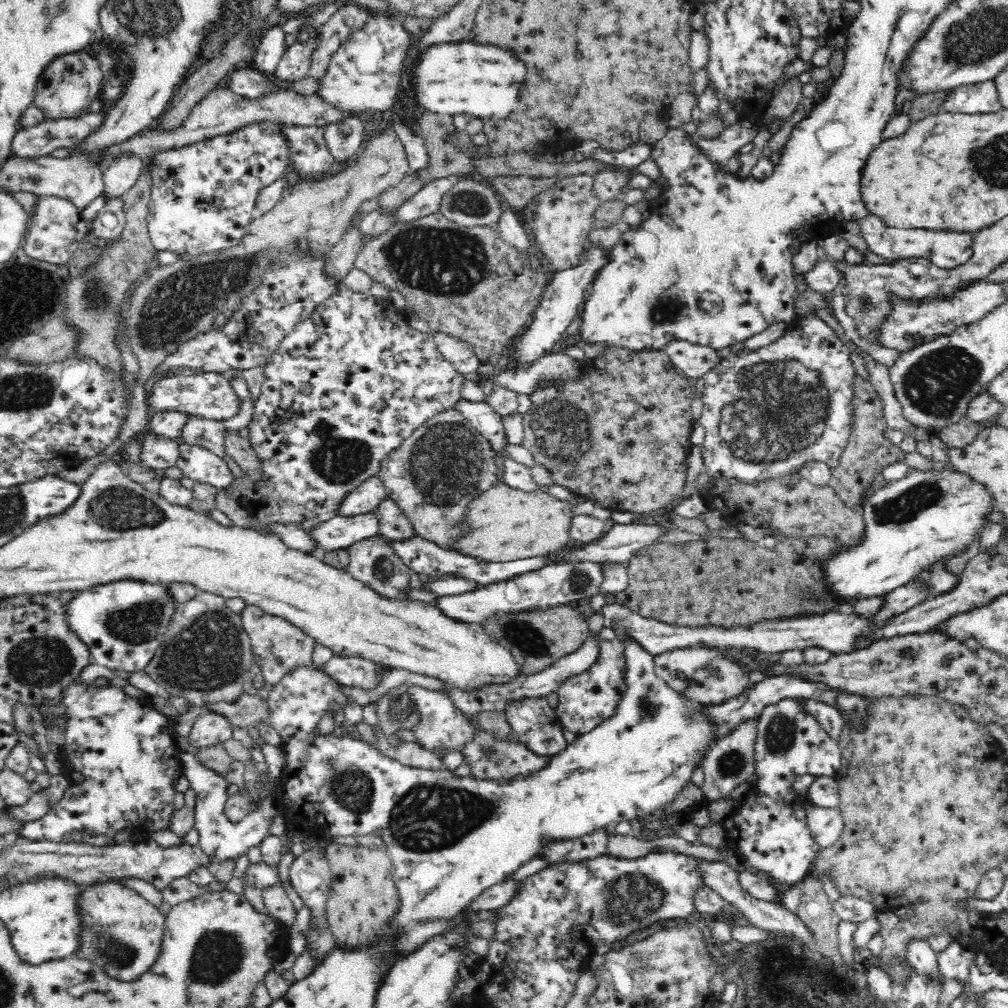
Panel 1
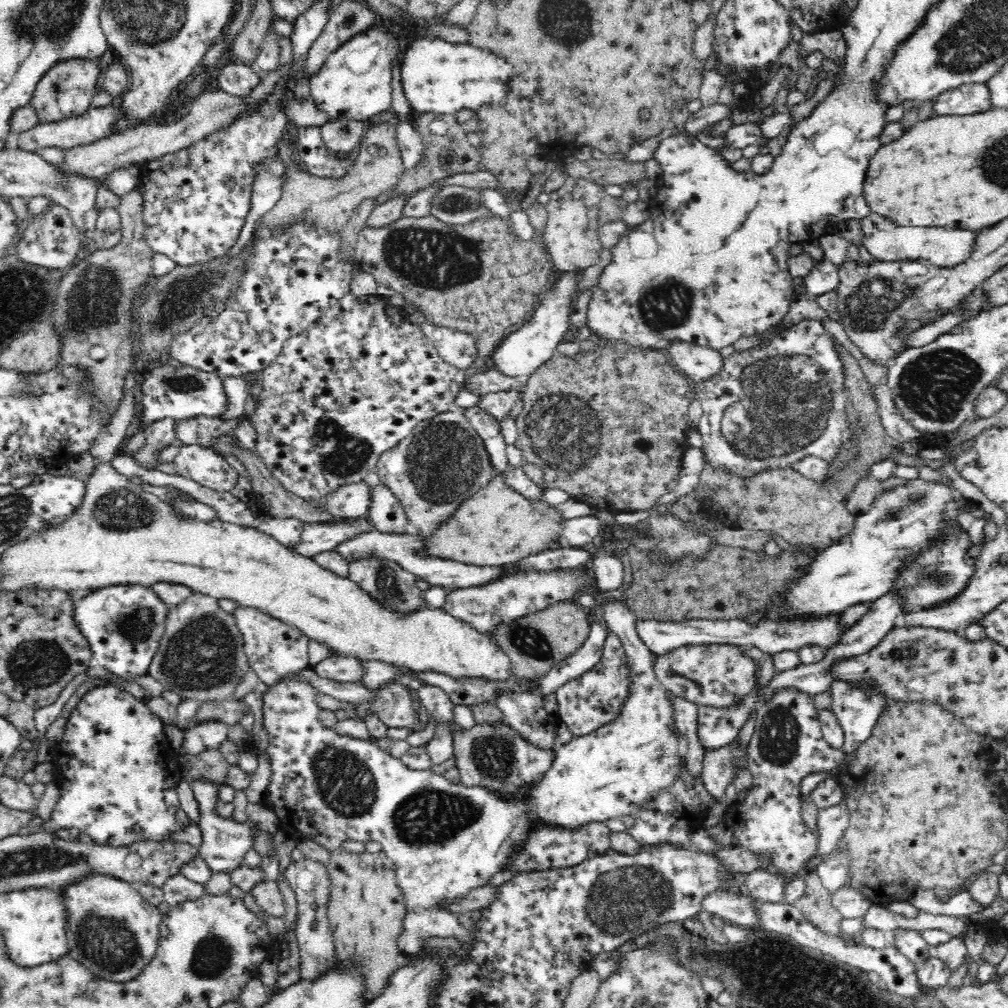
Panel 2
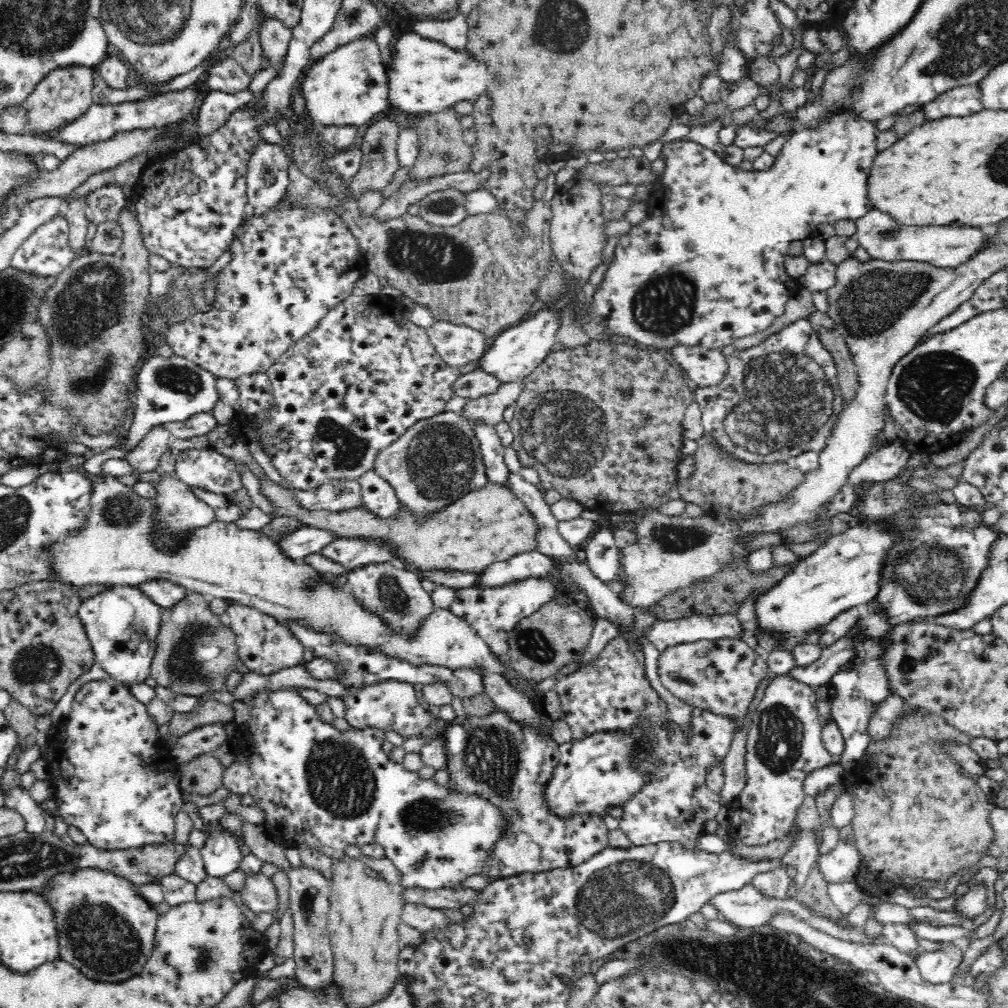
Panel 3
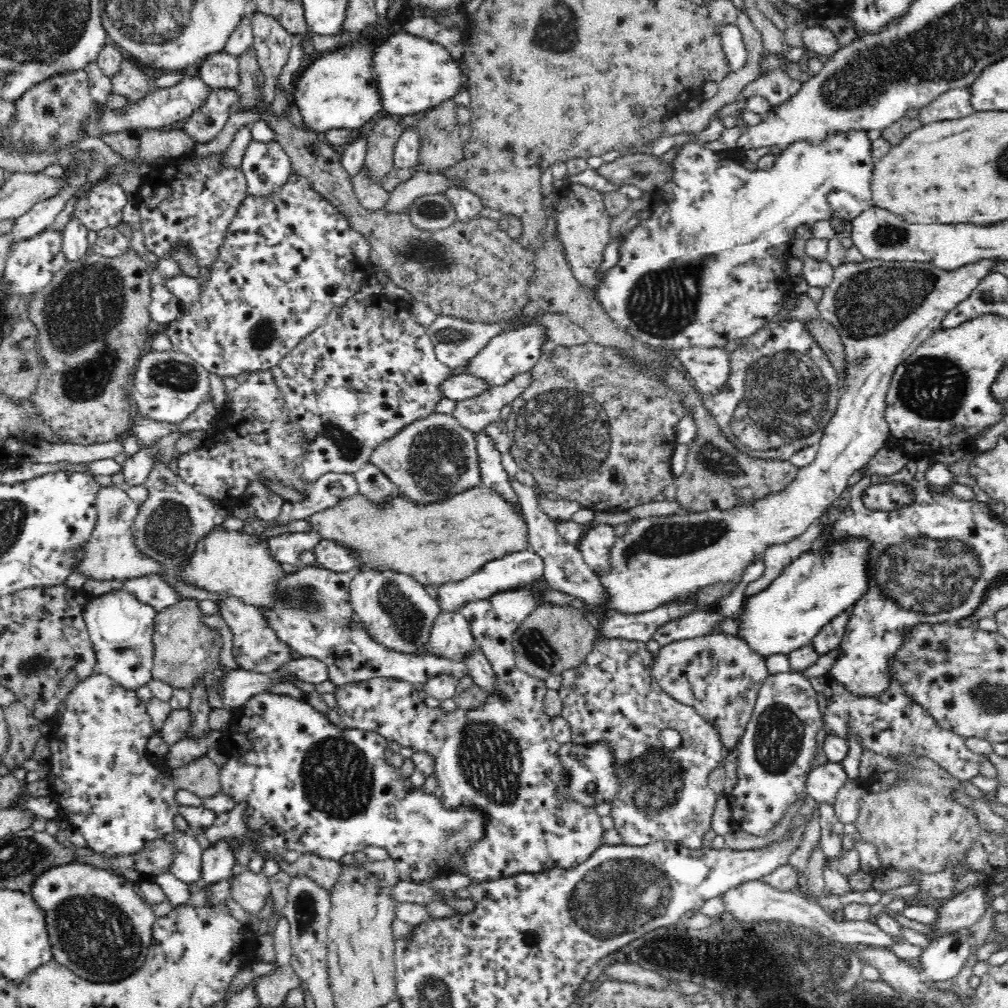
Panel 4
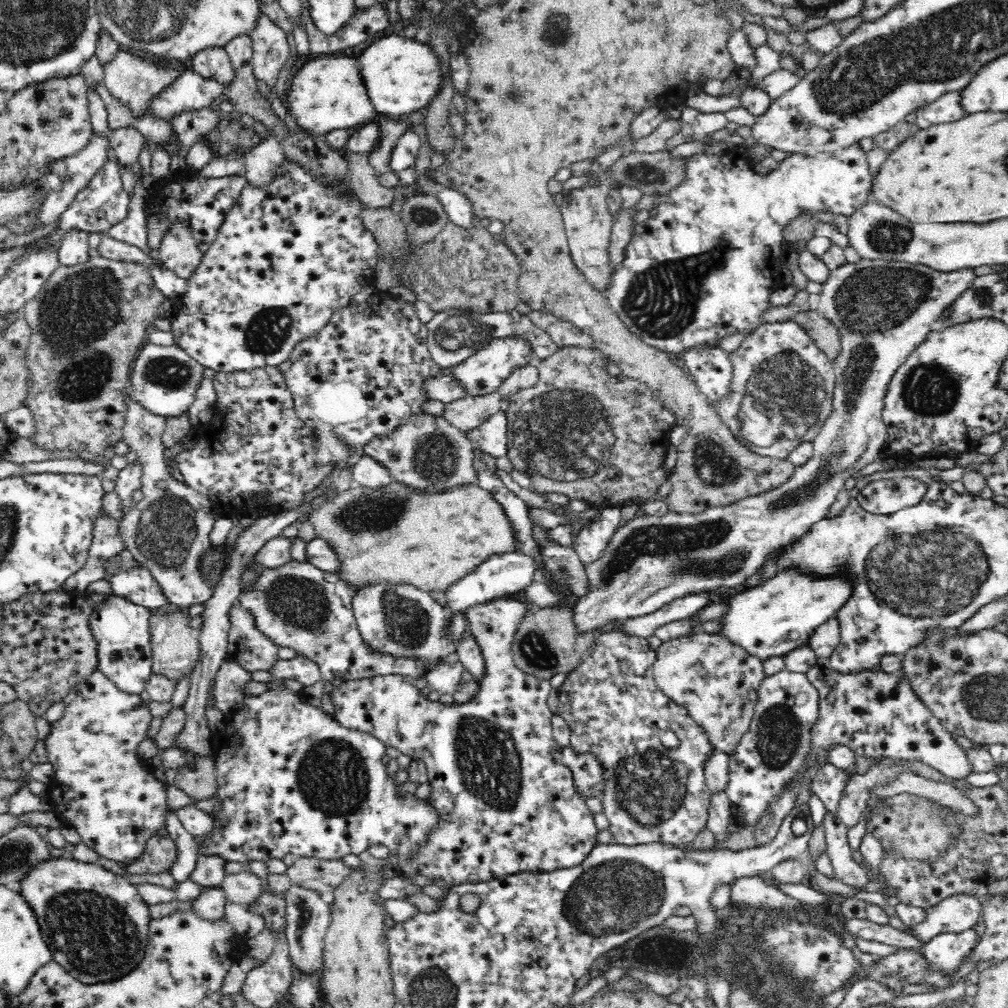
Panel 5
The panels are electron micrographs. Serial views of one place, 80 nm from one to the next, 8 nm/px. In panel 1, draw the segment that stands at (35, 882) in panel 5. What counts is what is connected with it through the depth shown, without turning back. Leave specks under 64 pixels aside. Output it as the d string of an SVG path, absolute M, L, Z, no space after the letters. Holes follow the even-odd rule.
M103 879L85 886L80 910L84 917L83 946L76 956L92 959L103 966L111 978L128 983L139 980L158 962L165 916L156 905L124 888L118 881Z

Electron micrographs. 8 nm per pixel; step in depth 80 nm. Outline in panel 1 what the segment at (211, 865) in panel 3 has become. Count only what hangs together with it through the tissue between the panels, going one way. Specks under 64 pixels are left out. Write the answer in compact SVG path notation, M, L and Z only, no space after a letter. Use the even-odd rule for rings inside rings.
M184 752L179 754L183 774L187 776L190 787L196 792L194 818L195 827L200 835L199 845L206 854L212 857L212 861L220 862L226 859L237 859L238 856L246 853L252 846L259 846L264 838L270 836L270 830L274 826L274 818L278 816L280 804L275 794L266 796L260 807L255 808L242 822L234 824L226 816L224 808L228 800L228 780L226 774L216 773L204 766L192 753Z

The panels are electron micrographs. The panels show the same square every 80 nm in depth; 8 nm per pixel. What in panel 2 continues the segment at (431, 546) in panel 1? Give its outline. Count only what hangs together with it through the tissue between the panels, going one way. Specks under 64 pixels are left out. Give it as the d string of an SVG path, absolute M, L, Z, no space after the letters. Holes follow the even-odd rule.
M374 529L369 534L364 534L348 540L348 542L341 543L335 551L340 553L342 558L348 563L358 560L358 557L380 555L380 557L384 557L386 560L400 564L407 572L416 575L422 581L426 581L430 586L438 585L447 588L447 590L488 585L521 570L519 564L516 563L479 566L478 564L465 564L460 560L453 560L448 557L430 555L427 551L428 546L429 542L427 542L427 539L421 533L415 531L411 531L409 534L390 535L377 532Z

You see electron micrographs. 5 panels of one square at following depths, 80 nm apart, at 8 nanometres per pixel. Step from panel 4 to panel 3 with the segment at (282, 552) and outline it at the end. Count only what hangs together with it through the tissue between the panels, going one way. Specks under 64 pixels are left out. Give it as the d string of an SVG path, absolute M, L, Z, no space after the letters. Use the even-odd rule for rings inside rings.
M303 525L302 528L294 531L284 541L282 539L278 540L278 544L287 555L291 555L295 559L303 560L306 556L310 556L310 554L322 552L324 548L327 548L339 538L336 534L324 528Z

